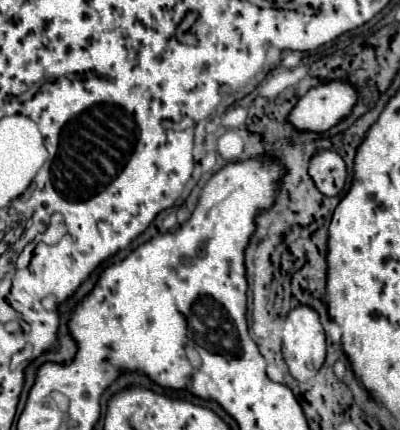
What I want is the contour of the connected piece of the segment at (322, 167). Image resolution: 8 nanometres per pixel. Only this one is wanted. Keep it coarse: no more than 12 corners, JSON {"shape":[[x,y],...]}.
{"shape":[[336,152],[310,160],[310,176],[324,196],[346,184],[346,162]]}

